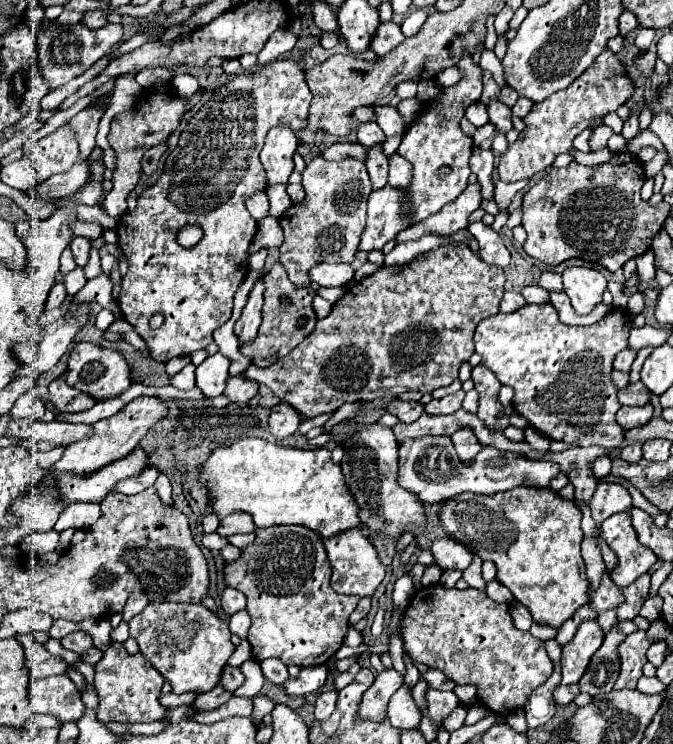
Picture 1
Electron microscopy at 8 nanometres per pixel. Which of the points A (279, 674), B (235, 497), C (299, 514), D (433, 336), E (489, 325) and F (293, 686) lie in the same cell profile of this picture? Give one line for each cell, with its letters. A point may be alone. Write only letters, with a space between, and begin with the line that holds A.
A
B C
D
E
F

